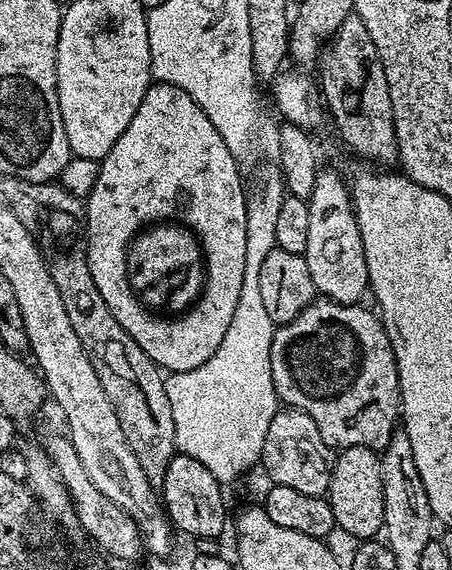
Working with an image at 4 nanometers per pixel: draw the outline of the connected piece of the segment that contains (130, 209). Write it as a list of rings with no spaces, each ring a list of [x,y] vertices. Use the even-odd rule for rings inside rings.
[[[160,83],[150,84],[149,90],[143,95],[143,103],[139,103],[139,111],[135,111],[135,119],[131,119],[131,123],[127,123],[127,131],[123,131],[123,135],[119,135],[119,139],[115,139],[115,147],[111,147],[111,151],[107,151],[107,155],[100,164],[97,184],[101,187],[93,189],[84,198],[83,238],[85,237],[85,249],[83,248],[83,256],[86,263],[89,264],[91,279],[95,279],[95,287],[99,287],[99,295],[103,295],[103,303],[107,303],[107,307],[111,307],[111,315],[115,315],[115,319],[119,319],[119,327],[123,327],[123,331],[127,331],[127,335],[131,335],[131,339],[135,339],[135,343],[139,343],[139,347],[143,347],[143,351],[147,351],[149,358],[158,367],[169,373],[191,371],[195,367],[207,363],[207,359],[211,359],[211,355],[215,355],[215,351],[219,351],[219,343],[223,343],[223,335],[227,335],[227,326],[235,316],[235,307],[239,303],[239,290],[243,287],[243,271],[247,267],[247,207],[245,206],[247,189],[246,186],[241,186],[242,170],[238,166],[237,159],[231,155],[231,151],[227,151],[227,143],[223,143],[219,131],[215,131],[215,123],[211,123],[211,119],[207,119],[207,115],[199,107],[199,103],[195,103],[195,99],[191,99],[191,95],[187,95],[187,91],[174,85]],[[137,177],[191,179],[193,190],[197,190],[197,193],[120,193],[116,189],[116,185],[126,179],[131,179],[133,185],[137,185]]]

